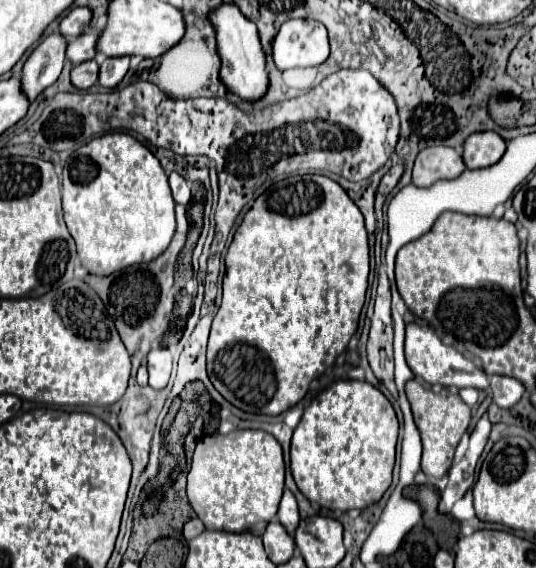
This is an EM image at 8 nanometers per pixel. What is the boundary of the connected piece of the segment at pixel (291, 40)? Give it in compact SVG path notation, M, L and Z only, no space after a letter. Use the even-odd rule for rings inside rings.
M289 19L273 39L273 61L279 71L321 65L327 57L327 29L319 21Z

